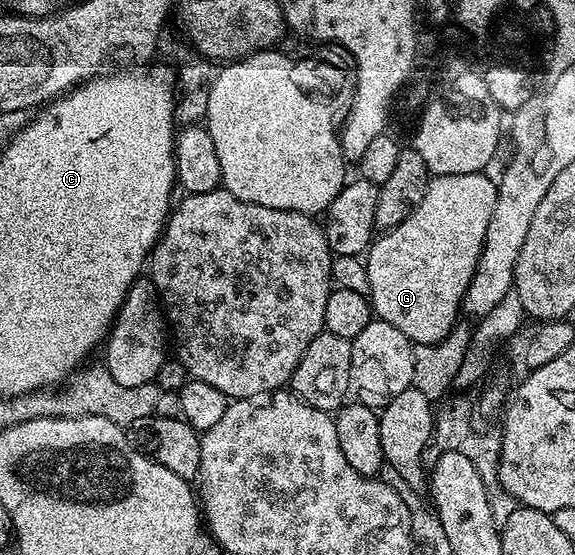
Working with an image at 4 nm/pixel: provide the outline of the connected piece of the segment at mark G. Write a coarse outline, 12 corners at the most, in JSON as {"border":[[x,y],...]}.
{"border":[[433,176],[363,261],[374,317],[440,345],[497,184]]}

